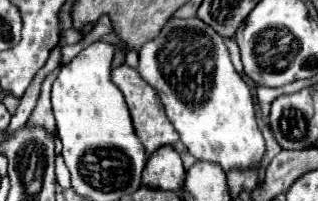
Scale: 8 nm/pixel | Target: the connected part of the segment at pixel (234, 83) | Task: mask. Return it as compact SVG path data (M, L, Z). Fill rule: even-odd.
M171 17L161 33L141 47L137 71L157 89L169 121L193 157L219 163L225 171L261 165L265 141L257 127L249 87L235 71L229 51L215 29L197 17ZM187 31L197 31L197 35L189 39Z

